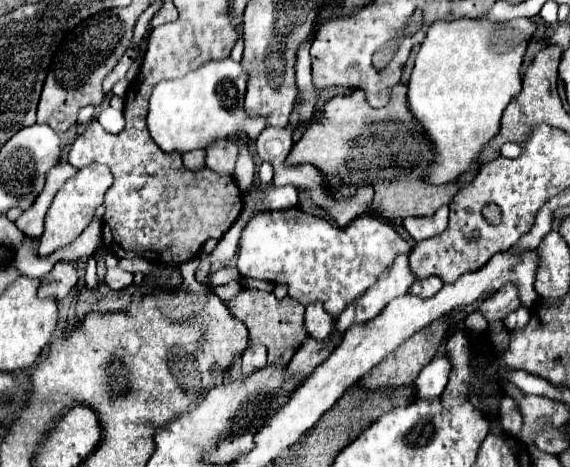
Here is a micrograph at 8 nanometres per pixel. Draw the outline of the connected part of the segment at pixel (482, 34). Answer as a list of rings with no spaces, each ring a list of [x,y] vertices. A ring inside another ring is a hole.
[[[459,18],[453,22],[435,22],[429,30],[415,58],[415,72],[407,82],[407,104],[413,118],[423,128],[429,138],[435,158],[425,170],[425,180],[429,184],[447,184],[461,176],[471,162],[477,158],[483,144],[487,144],[501,126],[501,116],[505,106],[521,92],[521,62],[535,24],[529,18],[517,18],[515,22],[493,24],[487,18],[471,20]]]

